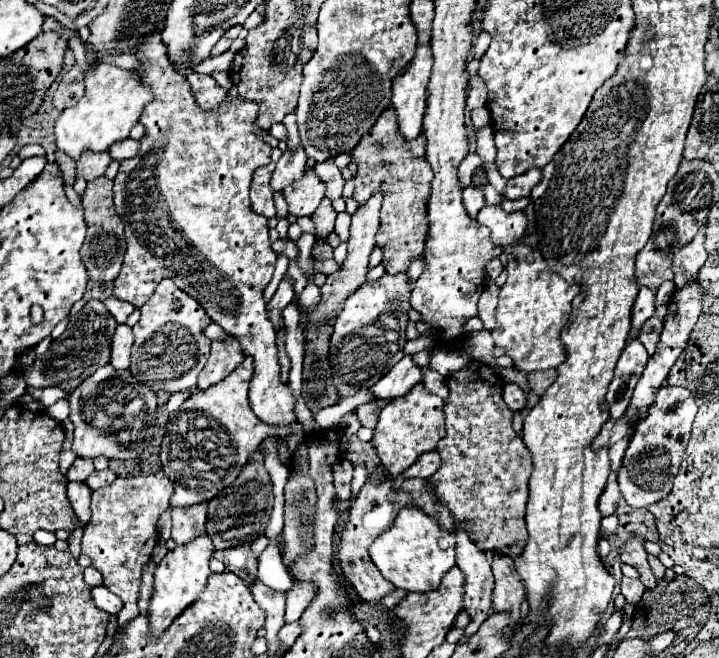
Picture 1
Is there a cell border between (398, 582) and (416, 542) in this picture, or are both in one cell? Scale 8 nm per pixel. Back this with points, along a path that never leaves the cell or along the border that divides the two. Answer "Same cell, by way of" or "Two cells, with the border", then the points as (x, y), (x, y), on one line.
Same cell, by way of (401, 567)

